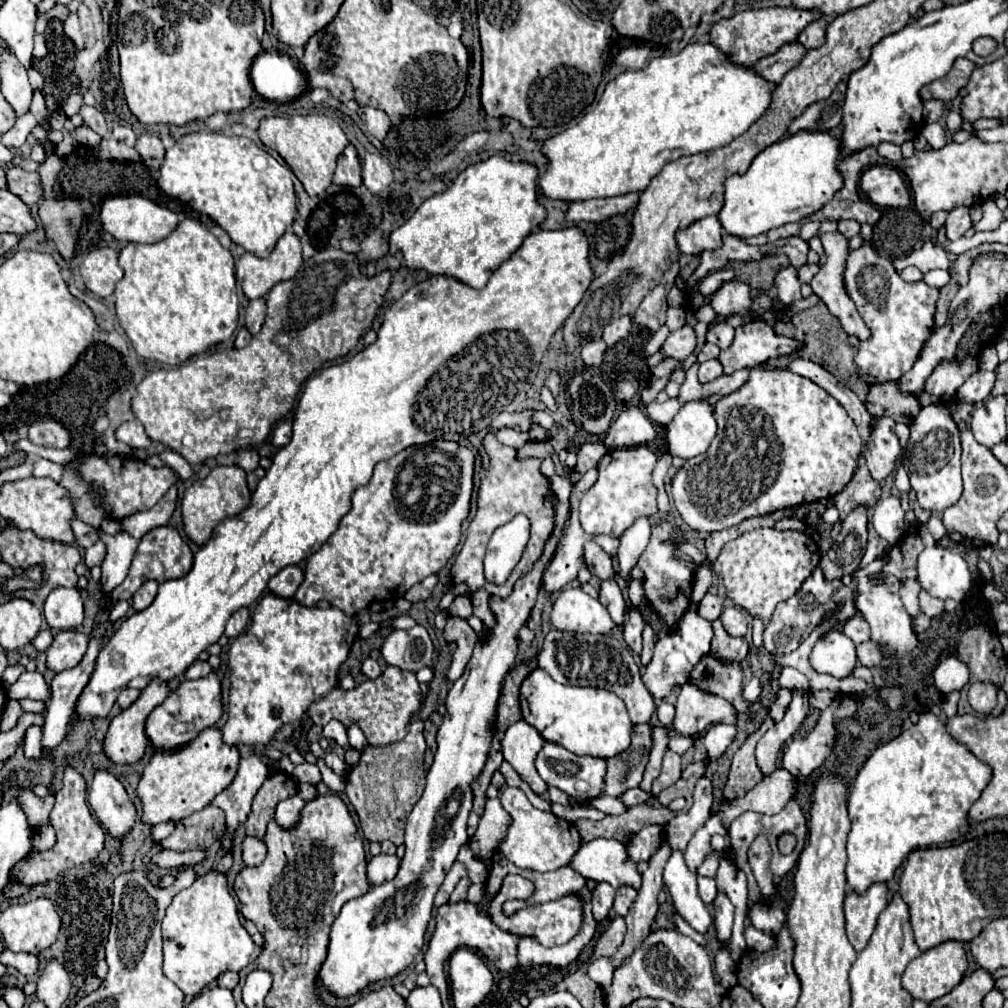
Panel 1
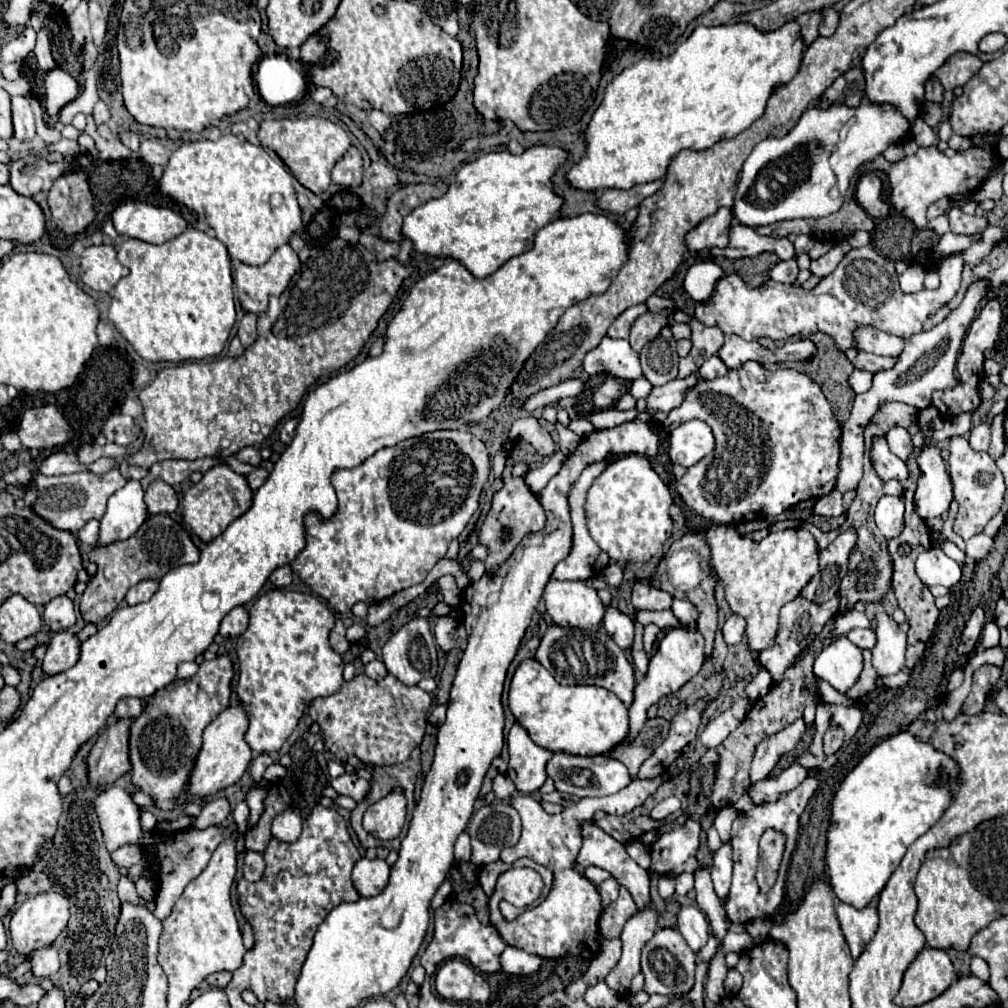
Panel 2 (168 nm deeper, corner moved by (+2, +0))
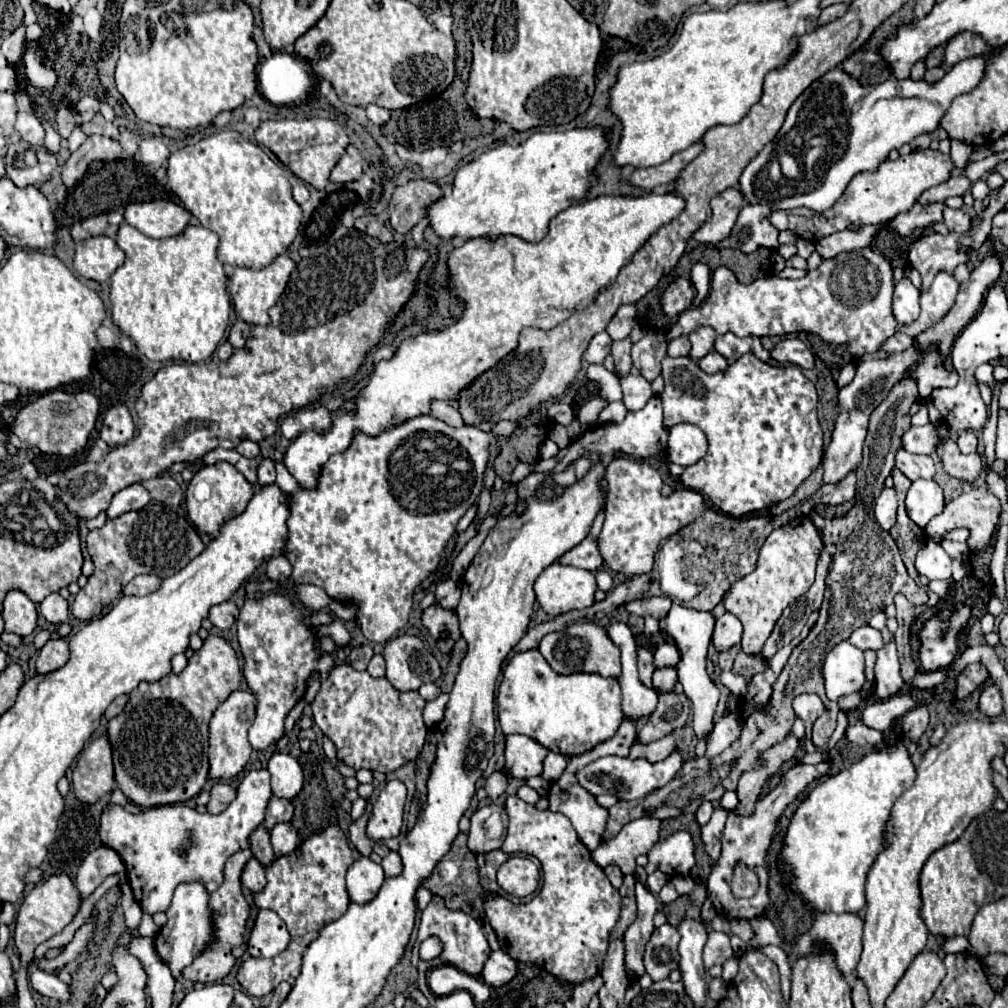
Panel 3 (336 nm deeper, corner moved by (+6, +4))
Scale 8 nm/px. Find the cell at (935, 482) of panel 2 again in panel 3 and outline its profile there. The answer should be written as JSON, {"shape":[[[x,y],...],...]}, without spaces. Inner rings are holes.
{"shape":[[[914,480],[906,494],[906,512],[910,520],[926,528],[926,524],[938,516],[944,508],[942,488],[934,480]]]}

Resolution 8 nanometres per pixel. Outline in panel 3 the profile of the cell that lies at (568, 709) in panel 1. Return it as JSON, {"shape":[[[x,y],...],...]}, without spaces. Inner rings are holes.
{"shape":[[[538,650],[514,654],[498,692],[498,720],[504,734],[526,734],[562,756],[584,754],[614,736],[622,724],[622,692],[616,678],[576,672],[558,674]]]}

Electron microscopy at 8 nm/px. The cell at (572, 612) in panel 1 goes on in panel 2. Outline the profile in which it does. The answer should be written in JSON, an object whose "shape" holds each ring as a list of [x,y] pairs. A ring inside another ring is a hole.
{"shape":[[[550,580],[544,588],[546,612],[558,626],[572,626],[580,630],[598,630],[604,618],[604,604],[596,590],[584,582]]]}

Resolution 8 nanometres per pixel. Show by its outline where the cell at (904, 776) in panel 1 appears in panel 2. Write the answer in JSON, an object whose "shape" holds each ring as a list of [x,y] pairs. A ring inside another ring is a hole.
{"shape":[[[908,730],[880,742],[854,766],[854,770],[846,774],[832,800],[832,820],[826,852],[826,872],[832,892],[838,896],[838,900],[854,908],[864,908],[876,894],[882,892],[884,884],[904,858],[908,846],[924,832],[928,832],[954,802],[956,792],[950,788],[950,784],[958,782],[958,774],[960,768],[954,758],[936,750],[930,742],[920,742]]]}

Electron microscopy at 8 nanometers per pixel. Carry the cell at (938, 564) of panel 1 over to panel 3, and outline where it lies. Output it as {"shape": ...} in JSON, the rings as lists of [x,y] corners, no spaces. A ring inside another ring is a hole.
{"shape":[[[924,542],[916,554],[916,570],[928,580],[950,580],[952,560],[938,542]]]}

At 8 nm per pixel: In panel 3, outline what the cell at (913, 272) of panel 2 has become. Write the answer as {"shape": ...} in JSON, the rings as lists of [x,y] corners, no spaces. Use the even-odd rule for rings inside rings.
{"shape":[[[902,278],[896,284],[894,302],[892,302],[892,314],[894,314],[898,324],[908,326],[918,318],[918,314],[920,314],[918,298],[920,298],[920,290],[908,278]]]}

